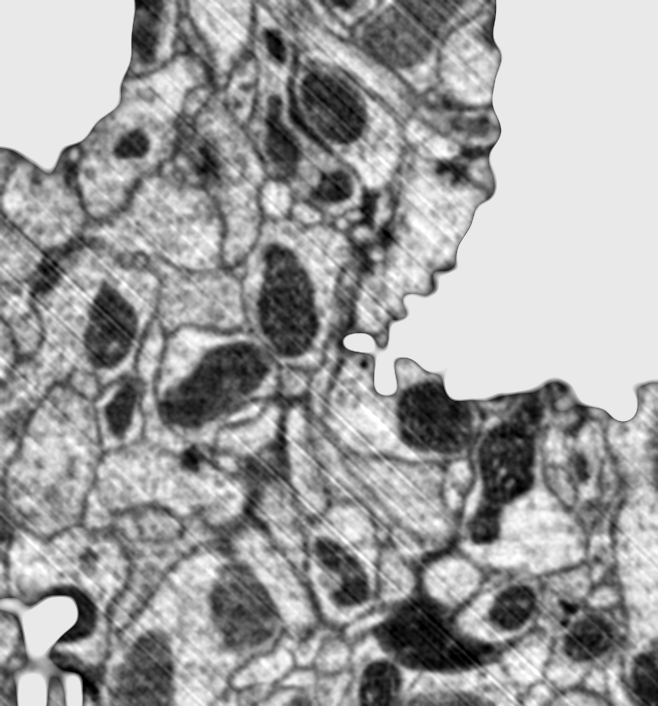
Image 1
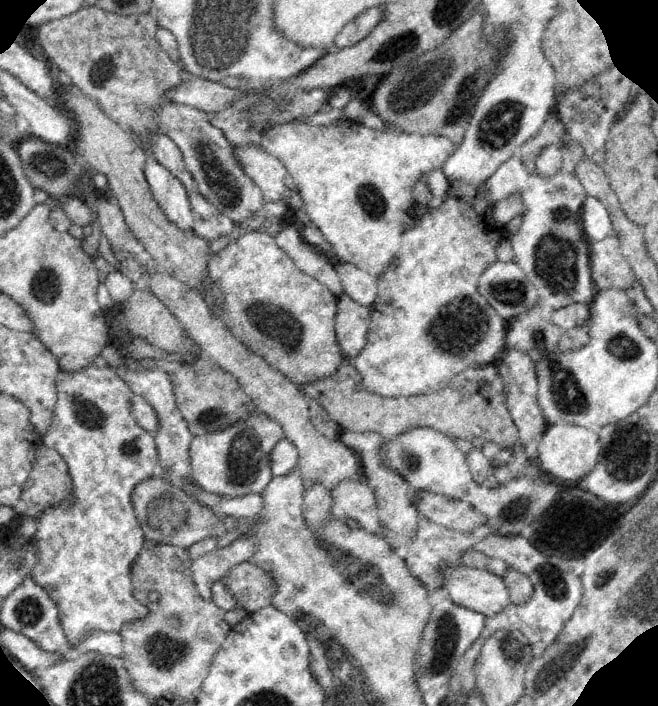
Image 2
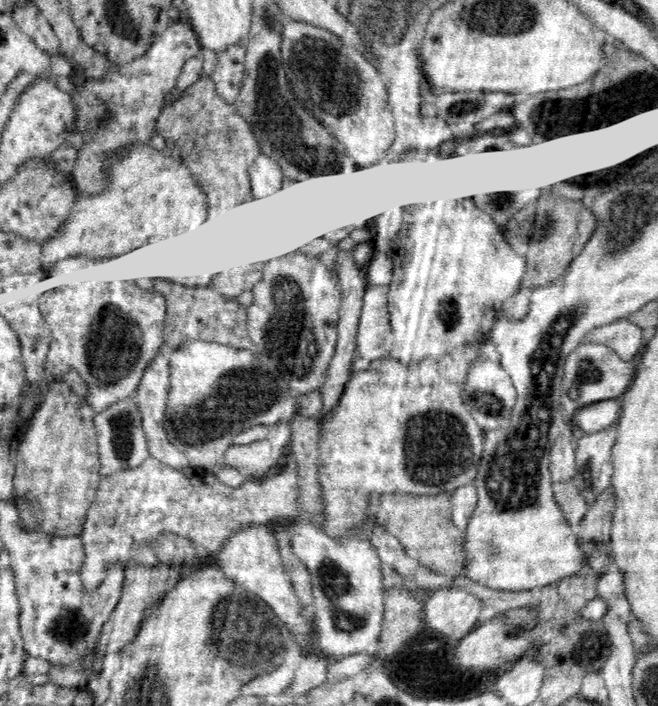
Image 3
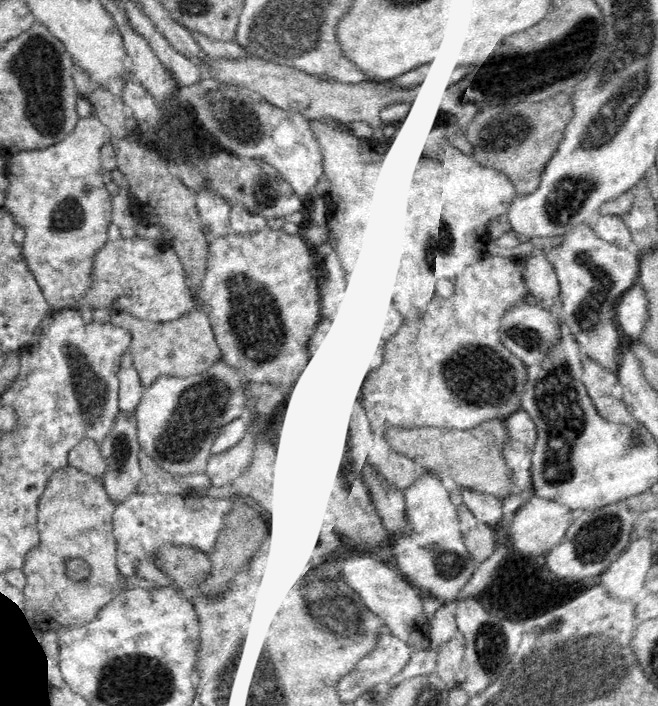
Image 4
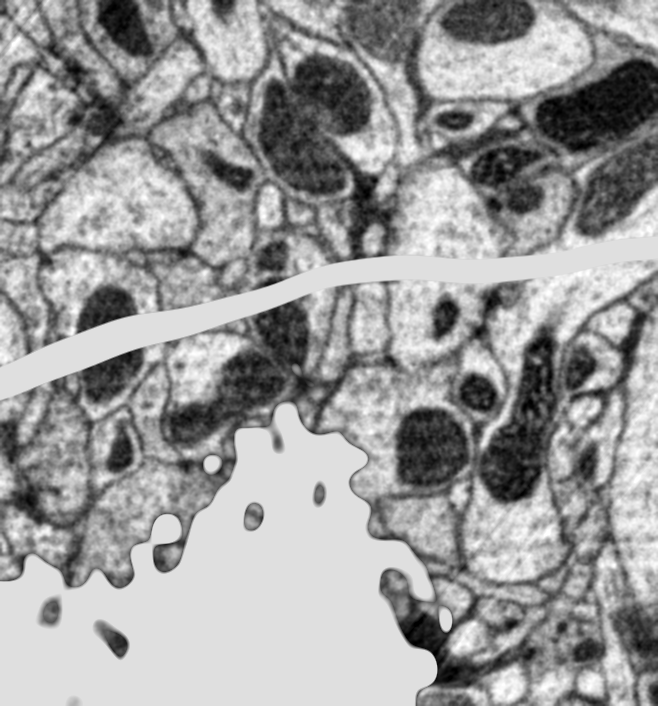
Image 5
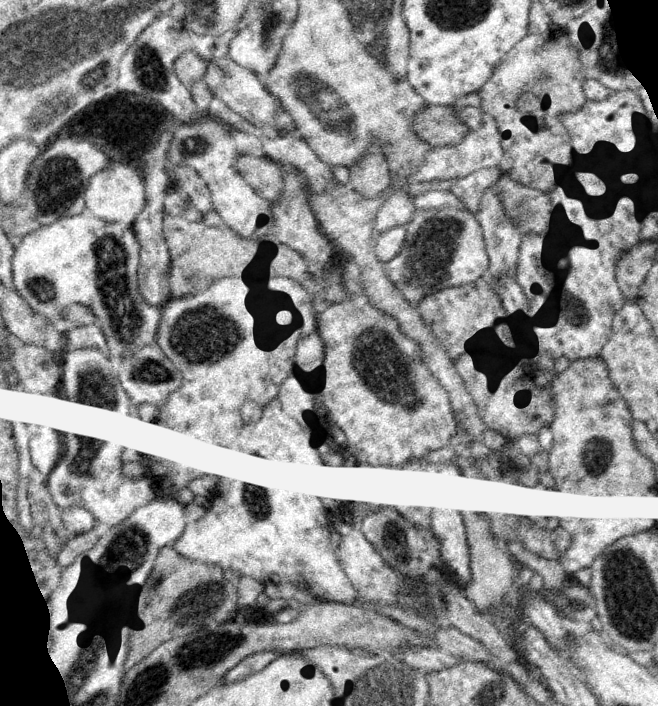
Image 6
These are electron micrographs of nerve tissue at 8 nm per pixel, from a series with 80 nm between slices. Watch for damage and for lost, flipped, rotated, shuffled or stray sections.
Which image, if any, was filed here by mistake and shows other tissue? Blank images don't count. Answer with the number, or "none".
none

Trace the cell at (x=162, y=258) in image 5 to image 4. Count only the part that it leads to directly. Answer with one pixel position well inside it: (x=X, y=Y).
(x=186, y=346)

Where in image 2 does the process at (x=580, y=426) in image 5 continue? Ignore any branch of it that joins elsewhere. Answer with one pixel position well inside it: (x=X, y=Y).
(x=597, y=224)

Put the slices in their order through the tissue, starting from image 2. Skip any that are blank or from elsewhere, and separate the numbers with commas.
2, 6, 4, 1, 3, 5

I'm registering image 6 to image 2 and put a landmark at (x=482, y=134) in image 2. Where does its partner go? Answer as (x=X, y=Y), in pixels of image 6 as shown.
(x=137, y=555)

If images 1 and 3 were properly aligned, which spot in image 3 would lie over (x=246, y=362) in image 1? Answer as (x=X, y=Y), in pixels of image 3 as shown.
(x=253, y=386)

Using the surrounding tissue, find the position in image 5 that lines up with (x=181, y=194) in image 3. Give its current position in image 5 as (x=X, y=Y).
(x=184, y=203)

